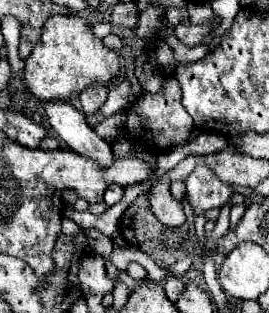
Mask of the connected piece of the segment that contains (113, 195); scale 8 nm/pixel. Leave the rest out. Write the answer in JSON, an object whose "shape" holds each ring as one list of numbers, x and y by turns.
{"shape":[[118,183,108,185,106,191,104,191,104,201,106,201,106,205,110,205,110,207,116,205,116,203,120,203,122,197,124,197,124,187,118,185]]}

